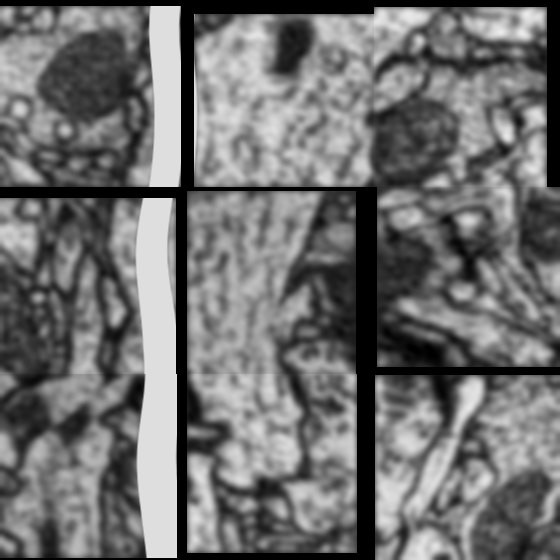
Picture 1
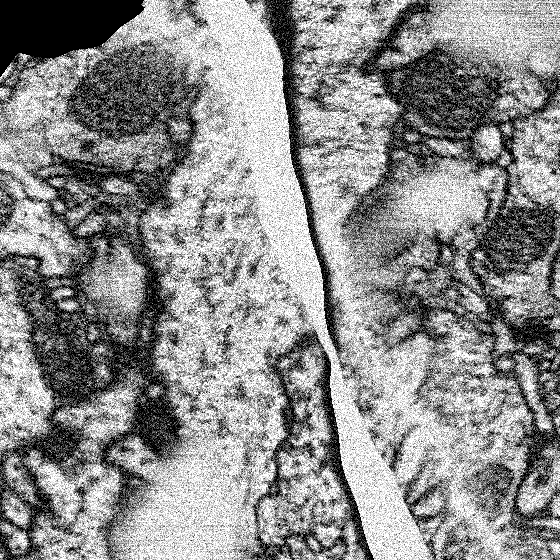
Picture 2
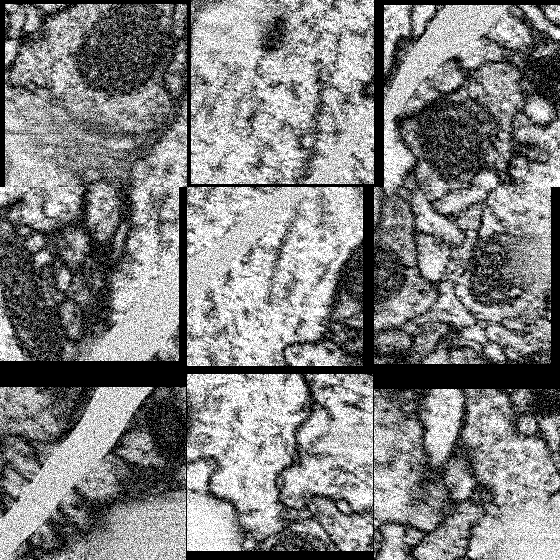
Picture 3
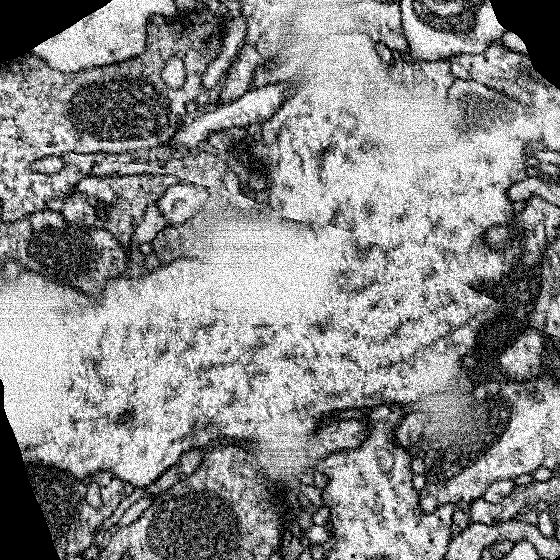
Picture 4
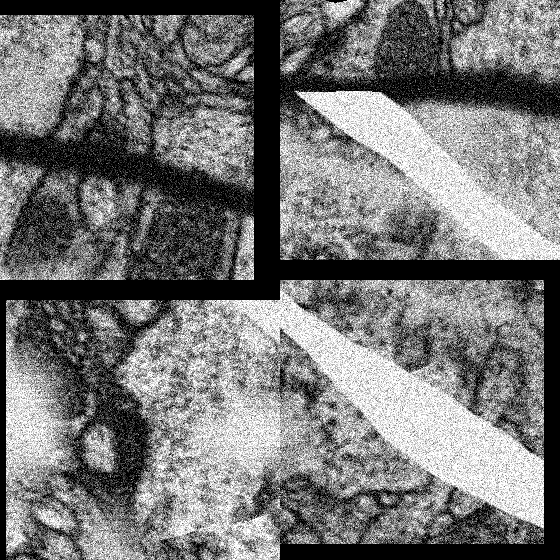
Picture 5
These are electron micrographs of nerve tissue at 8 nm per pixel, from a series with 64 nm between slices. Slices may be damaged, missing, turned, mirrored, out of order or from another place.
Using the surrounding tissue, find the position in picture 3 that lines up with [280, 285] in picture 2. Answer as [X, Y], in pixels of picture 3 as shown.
[279, 284]

